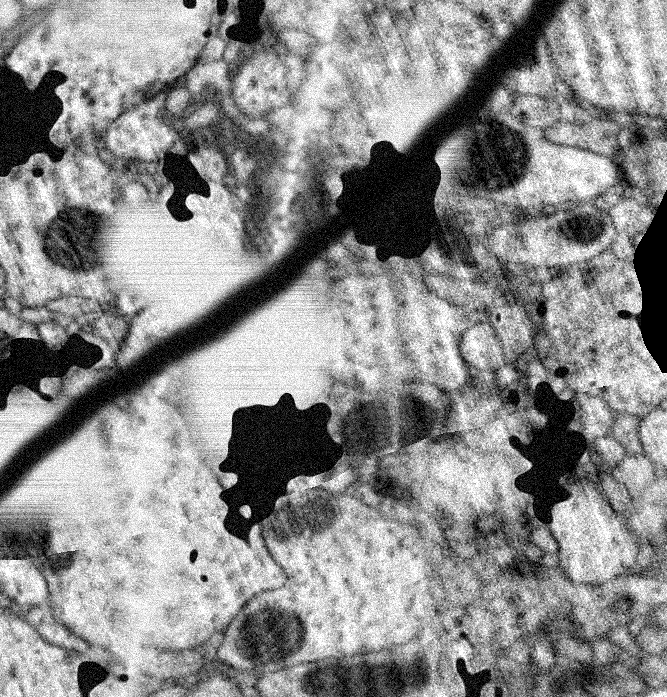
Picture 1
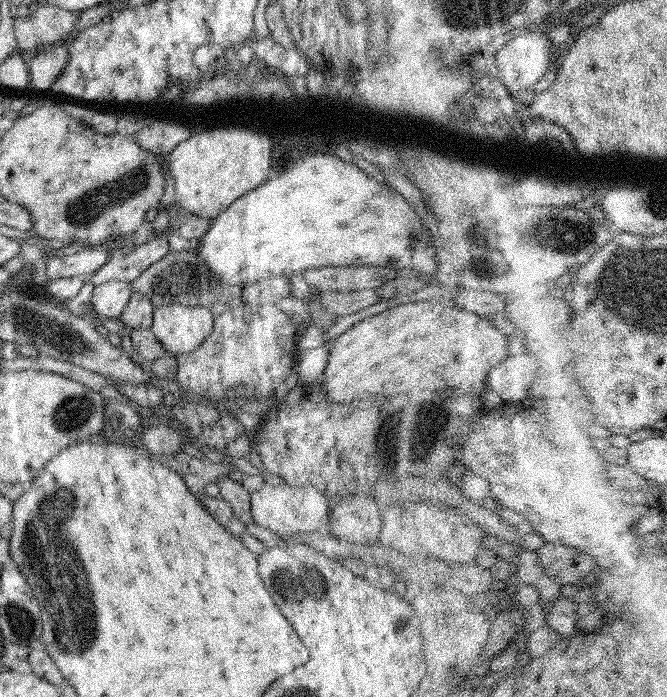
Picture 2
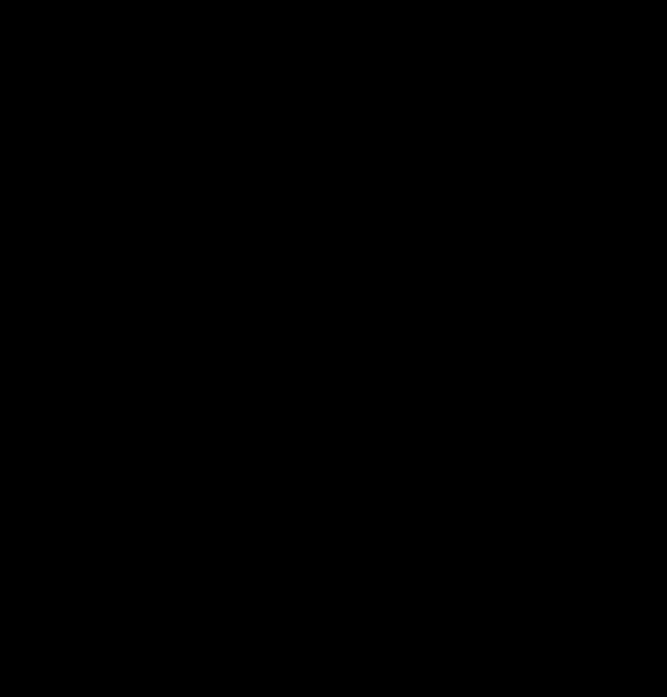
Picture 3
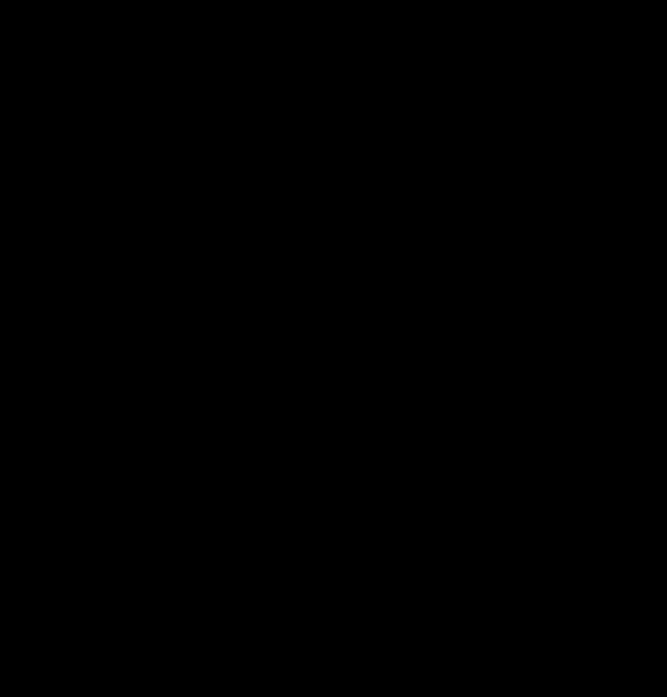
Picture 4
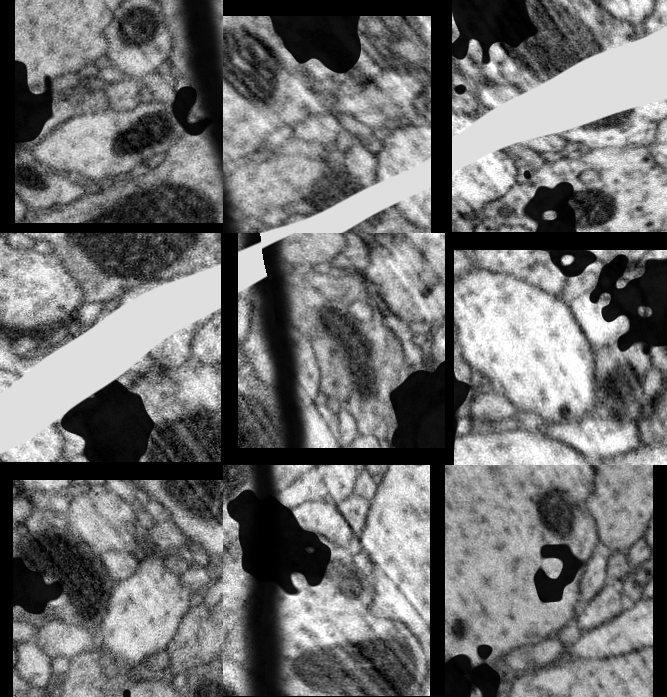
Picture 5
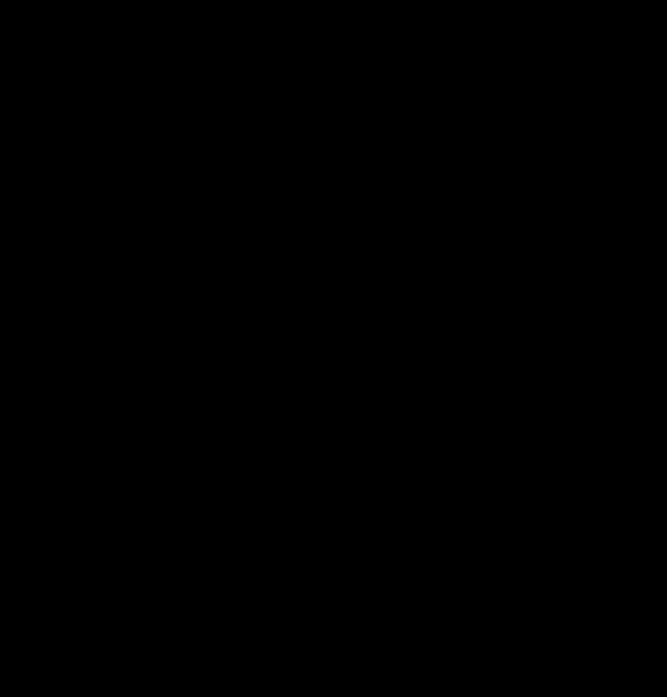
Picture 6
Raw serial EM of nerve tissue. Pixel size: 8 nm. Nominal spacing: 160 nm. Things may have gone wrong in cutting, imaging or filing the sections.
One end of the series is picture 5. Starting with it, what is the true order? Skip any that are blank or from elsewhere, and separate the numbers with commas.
5, 1, 2

